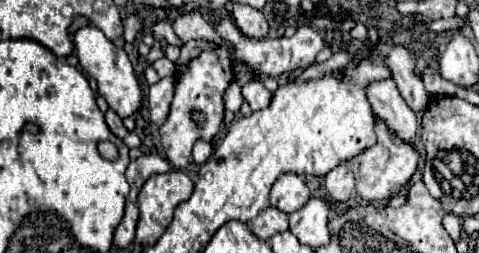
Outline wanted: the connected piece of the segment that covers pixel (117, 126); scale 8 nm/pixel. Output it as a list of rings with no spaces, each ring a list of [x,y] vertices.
[[[109,108],[107,112],[105,112],[105,122],[107,122],[107,126],[109,126],[109,130],[117,136],[117,138],[125,138],[129,132],[127,132],[127,128],[123,126],[123,122],[121,122],[121,118]]]

